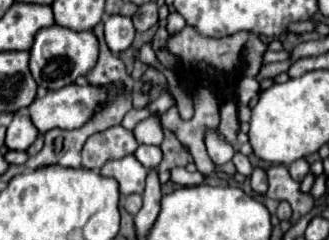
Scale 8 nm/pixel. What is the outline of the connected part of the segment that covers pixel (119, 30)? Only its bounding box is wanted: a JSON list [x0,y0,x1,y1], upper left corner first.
[105,16,135,54]

